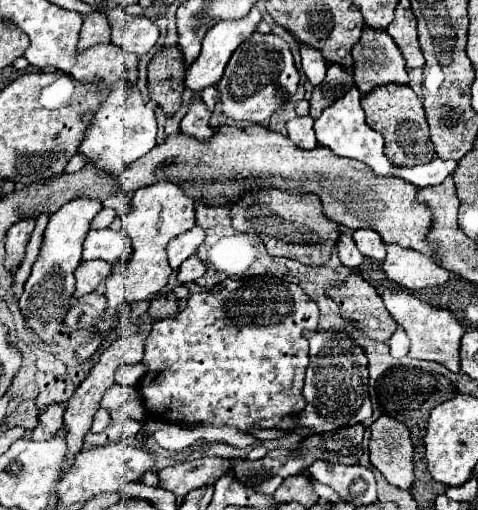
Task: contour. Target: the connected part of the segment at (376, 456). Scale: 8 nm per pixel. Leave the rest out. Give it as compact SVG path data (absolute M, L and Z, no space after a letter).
M382 414L370 424L370 434L370 464L380 470L390 484L410 490L414 482L414 446L410 442L408 428L402 422Z

